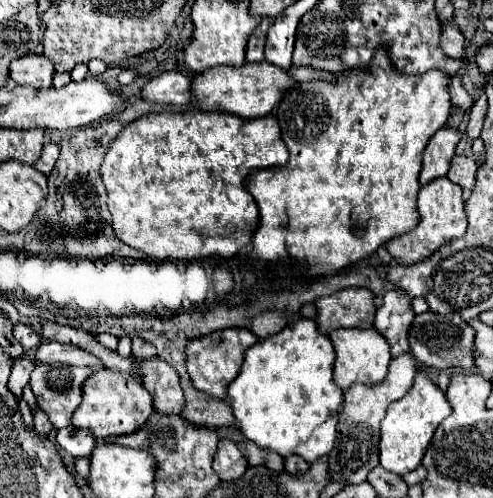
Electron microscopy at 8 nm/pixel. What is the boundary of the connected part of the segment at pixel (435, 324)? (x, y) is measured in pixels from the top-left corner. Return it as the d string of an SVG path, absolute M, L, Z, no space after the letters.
M424 311L414 317L408 333L410 341L410 351L412 355L434 369L464 369L472 371L474 369L474 329L462 317L454 317L454 313L448 315L436 315L430 311Z

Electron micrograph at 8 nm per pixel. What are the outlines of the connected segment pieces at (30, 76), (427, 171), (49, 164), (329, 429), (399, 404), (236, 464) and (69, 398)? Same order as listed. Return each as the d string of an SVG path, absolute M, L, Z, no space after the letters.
M24 55L10 63L10 77L16 85L32 85L36 89L50 89L54 67L42 55Z
M444 127L428 141L428 145L424 149L422 171L420 171L420 185L422 187L448 173L450 159L454 155L454 149L456 149L460 137L462 137L460 131Z
M54 143L44 145L42 155L40 155L40 159L34 163L34 167L36 167L38 171L42 171L44 175L48 175L48 173L52 171L56 159L58 159L58 153L60 153L60 147L58 147L58 145L54 145Z
M298 319L286 325L282 331L246 349L244 365L238 377L228 385L226 393L234 419L240 427L240 433L262 449L270 449L282 457L300 455L308 463L314 463L316 459L330 453L336 441L338 409L342 409L342 395L344 395L344 391L332 381L334 359L336 355L330 339L318 333L316 321L312 319Z
M416 373L410 391L402 399L390 403L388 415L382 421L382 427L380 427L380 465L392 473L398 473L398 475L406 475L406 473L414 471L420 465L420 459L422 459L436 427L450 413L452 413L450 403L446 401L440 387L436 383L432 383L426 375Z
M224 437L218 443L212 467L214 467L214 471L218 473L218 477L222 481L234 481L234 479L242 477L242 473L246 471L248 463L246 463L244 455L240 453L240 449L236 447L236 443Z
M36 363L28 385L36 395L40 409L48 415L50 423L56 429L70 425L70 417L78 407L78 401L82 401L82 381L86 381L88 373L92 373L90 367L74 367L74 365L62 365L62 363L54 363L54 365Z

